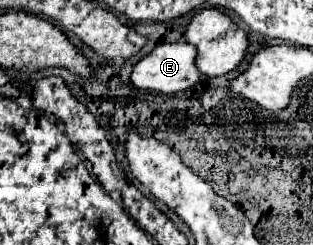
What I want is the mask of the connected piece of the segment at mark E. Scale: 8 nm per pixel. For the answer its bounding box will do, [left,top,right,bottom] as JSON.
[130,42,208,94]

